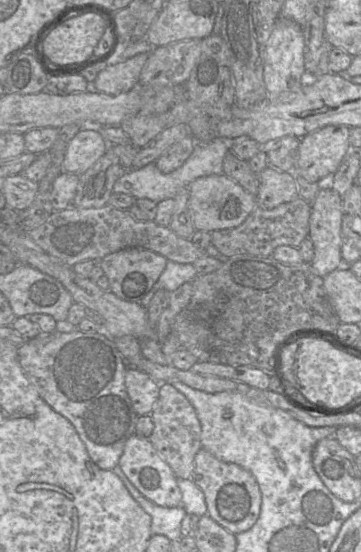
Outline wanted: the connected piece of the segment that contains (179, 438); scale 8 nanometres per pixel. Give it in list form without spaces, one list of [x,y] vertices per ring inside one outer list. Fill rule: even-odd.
[[[157,381],[160,386],[159,397],[150,413],[154,429],[150,442],[168,463],[176,478],[191,479],[195,467],[195,456],[201,449],[201,424],[193,405],[172,383]]]

